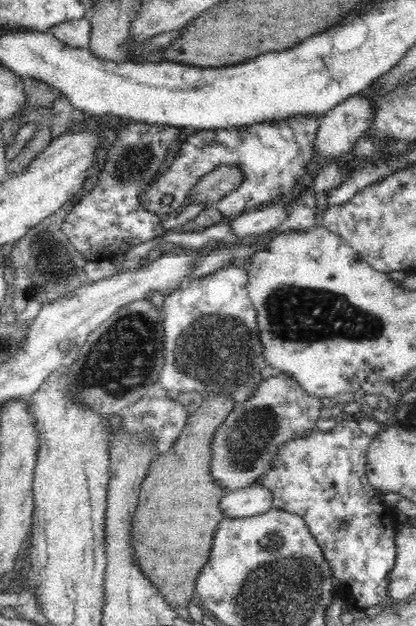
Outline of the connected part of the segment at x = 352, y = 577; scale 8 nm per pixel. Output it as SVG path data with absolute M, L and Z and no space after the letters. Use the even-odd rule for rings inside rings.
M346 417L329 432L314 428L306 436L285 443L278 450L272 470L259 481L273 494L273 508L302 517L306 526L322 549L323 557L330 565L331 574L339 581L336 592L346 606L364 610L378 604L389 603L389 576L396 566L397 548L394 507L388 507L383 494L368 482L365 475L366 451L373 440L364 434L356 423L356 417Z

